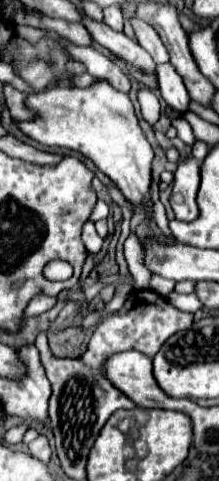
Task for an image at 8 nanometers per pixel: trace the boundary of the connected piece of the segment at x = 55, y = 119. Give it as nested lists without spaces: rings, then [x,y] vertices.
[[[101,80],[89,88],[53,88],[37,96],[27,96],[27,108],[37,112],[39,118],[33,122],[19,122],[17,126],[23,134],[43,146],[81,152],[117,184],[133,206],[147,204],[147,216],[151,216],[149,184],[153,148],[137,122],[127,94],[117,92]]]

